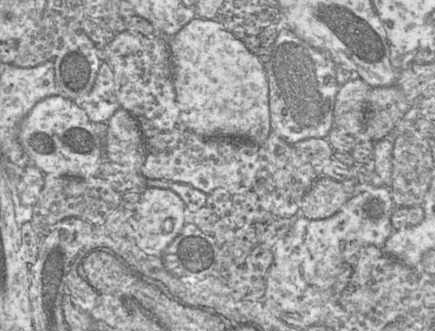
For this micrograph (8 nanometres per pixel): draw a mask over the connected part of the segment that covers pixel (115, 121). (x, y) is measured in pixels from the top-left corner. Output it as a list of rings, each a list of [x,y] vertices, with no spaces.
[[[120,107],[107,121],[105,150],[108,158],[120,165],[141,172],[146,146],[134,116]]]

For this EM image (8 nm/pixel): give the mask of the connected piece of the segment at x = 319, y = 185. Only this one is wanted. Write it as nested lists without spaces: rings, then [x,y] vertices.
[[[319,176],[304,195],[301,201],[300,214],[309,219],[328,218],[338,212],[352,196],[371,187],[378,186],[373,186],[373,184],[361,184],[356,179],[337,181],[326,176]]]

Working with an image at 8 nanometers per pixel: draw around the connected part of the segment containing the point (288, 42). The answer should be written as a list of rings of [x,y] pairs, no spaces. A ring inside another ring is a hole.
[[[282,27],[272,45],[271,57],[264,68],[268,78],[271,131],[293,145],[309,138],[327,139],[334,127],[334,105],[338,85],[336,63],[324,50],[318,49],[298,37],[289,27]]]

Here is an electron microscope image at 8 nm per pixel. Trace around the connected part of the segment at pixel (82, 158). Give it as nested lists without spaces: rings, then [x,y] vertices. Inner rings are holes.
[[[61,95],[39,101],[23,119],[18,139],[31,164],[44,174],[86,179],[99,174],[101,143],[92,123],[79,103]]]

